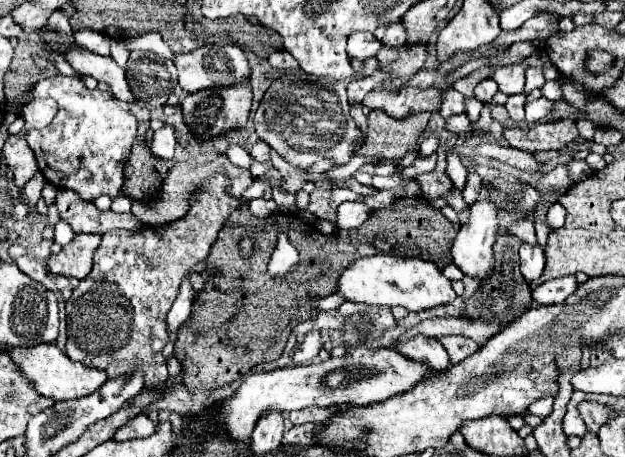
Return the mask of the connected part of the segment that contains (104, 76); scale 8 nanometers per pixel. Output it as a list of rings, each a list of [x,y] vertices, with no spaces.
[[[72,48],[64,54],[64,58],[70,62],[70,66],[82,74],[82,76],[92,76],[100,82],[106,82],[110,86],[110,92],[114,98],[132,102],[134,94],[128,88],[128,80],[124,74],[124,68],[120,68],[112,58],[98,56],[90,50],[84,48]]]

